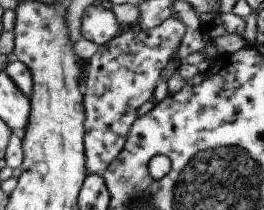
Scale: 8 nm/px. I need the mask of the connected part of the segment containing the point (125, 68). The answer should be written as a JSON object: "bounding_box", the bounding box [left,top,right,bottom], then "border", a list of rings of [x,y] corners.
{"bounding_box":[84,16,186,176],"border":[[[178,16],[166,19],[154,29],[131,27],[101,45],[98,53],[89,61],[84,100],[87,115],[84,143],[89,174],[103,176],[113,161],[118,159],[128,141],[132,125],[139,118],[138,109],[154,97],[164,67],[174,59],[186,32],[186,24]]]}

